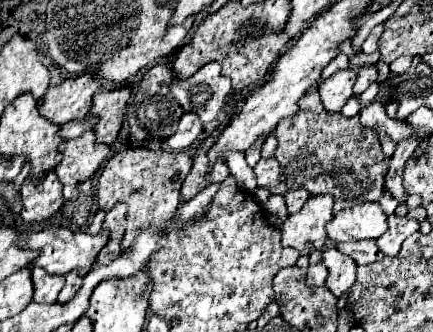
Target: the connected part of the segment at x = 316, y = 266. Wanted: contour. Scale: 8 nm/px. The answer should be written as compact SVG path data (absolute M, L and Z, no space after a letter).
M312 251L306 281L310 283L310 287L322 287L324 281L326 281L326 275L328 275L328 271L322 263L322 251Z

